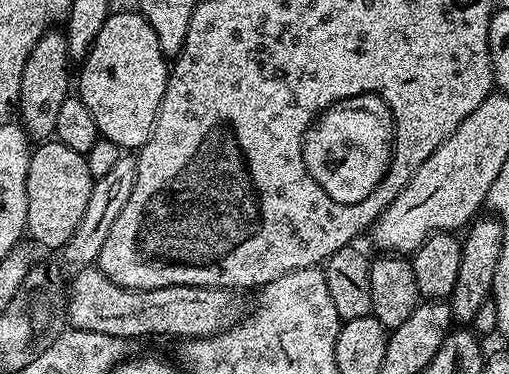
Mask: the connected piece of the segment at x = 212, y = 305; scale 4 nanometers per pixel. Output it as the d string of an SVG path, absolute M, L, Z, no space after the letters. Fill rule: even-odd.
M81 267L76 270L77 273L73 277L73 286L67 289L67 321L72 328L82 329L83 331L95 331L103 335L111 335L112 337L124 337L132 339L132 337L149 337L152 333L158 333L161 337L181 337L180 339L192 339L194 337L208 337L211 333L222 333L224 329L229 329L237 324L242 316L241 301L236 292L231 289L208 289L207 287L195 287L194 285L176 285L175 287L163 287L162 289L124 289L115 283L111 283L111 279L107 275L103 275L101 270L96 267Z

